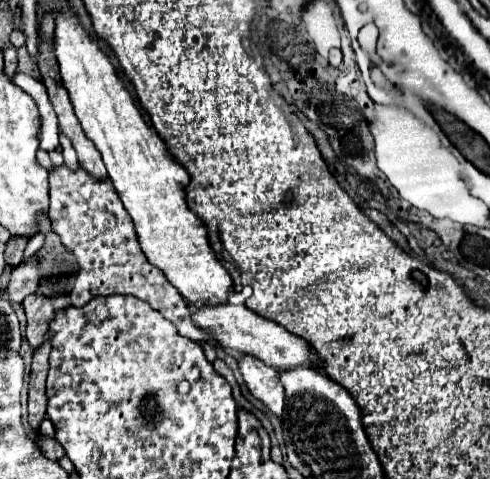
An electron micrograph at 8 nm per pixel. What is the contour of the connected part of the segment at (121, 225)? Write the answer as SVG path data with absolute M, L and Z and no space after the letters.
M66 164L54 168L50 172L50 220L52 230L60 236L62 244L76 256L78 260L78 278L70 292L74 306L84 306L96 296L108 294L130 294L144 302L148 302L154 310L158 310L164 318L168 318L182 336L190 338L196 344L212 344L220 346L218 340L194 324L186 300L182 294L166 282L166 276L152 266L134 232L134 224L126 214L118 194L110 180L98 180L90 176L84 168L70 170Z

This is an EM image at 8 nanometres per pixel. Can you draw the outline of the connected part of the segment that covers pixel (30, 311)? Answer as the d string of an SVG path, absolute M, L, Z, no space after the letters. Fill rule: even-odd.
M40 294L28 296L22 302L24 310L26 310L26 318L28 318L28 328L26 328L26 340L30 344L32 350L36 350L48 334L48 320L54 316L54 306L52 300Z

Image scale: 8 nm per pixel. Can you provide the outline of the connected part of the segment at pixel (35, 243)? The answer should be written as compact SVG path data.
M36 234L32 240L28 240L28 246L24 250L24 260L30 260L30 256L34 256L44 244L44 234Z

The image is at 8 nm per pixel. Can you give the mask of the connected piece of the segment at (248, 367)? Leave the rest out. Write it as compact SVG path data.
M244 356L238 364L250 394L280 418L284 410L284 388L278 380L278 372L254 356Z

